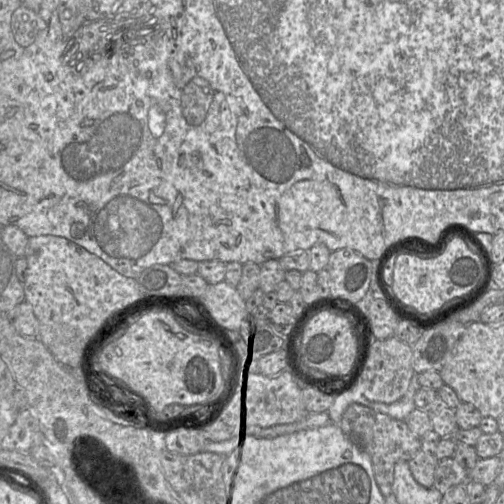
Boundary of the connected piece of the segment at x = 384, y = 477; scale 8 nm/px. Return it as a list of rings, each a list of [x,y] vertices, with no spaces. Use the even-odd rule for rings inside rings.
[[[358,403],[346,409],[339,424],[344,433],[370,456],[382,494],[385,497],[393,494],[394,467],[399,461],[409,461],[421,449],[421,438],[410,431],[404,420],[391,418]]]

